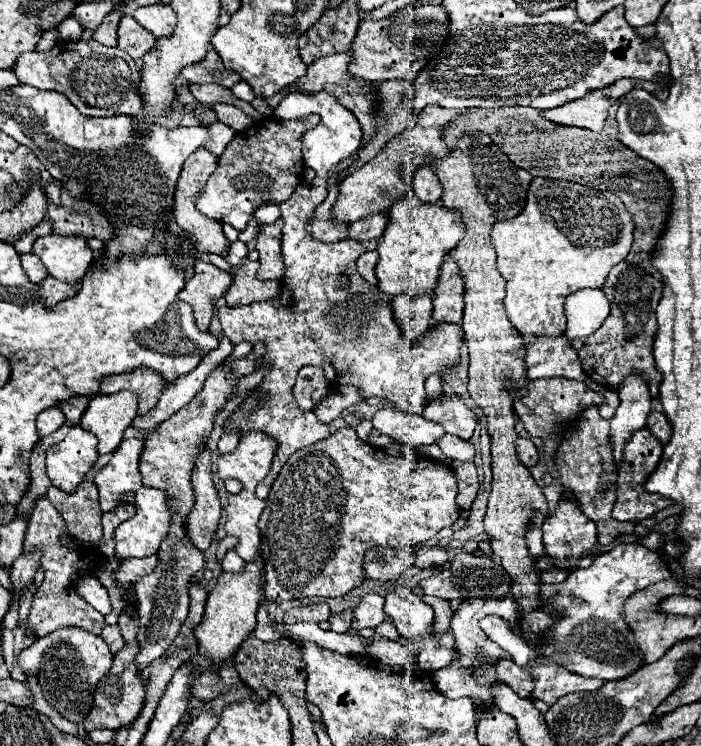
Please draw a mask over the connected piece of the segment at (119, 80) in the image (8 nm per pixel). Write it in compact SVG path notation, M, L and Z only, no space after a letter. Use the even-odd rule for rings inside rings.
M60 41L48 53L22 53L12 67L22 85L32 85L44 91L60 91L70 103L88 117L110 115L140 115L144 99L140 97L140 67L118 47L88 41Z

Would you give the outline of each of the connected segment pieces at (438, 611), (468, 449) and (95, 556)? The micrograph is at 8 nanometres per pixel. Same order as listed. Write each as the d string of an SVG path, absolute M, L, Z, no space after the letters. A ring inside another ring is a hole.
M422 595L422 601L426 601L432 609L434 609L434 629L436 633L442 633L446 629L450 629L450 619L452 619L452 609L448 605L446 599L440 599L440 597L428 597L428 595Z
M446 433L444 437L438 439L438 447L450 459L472 461L472 457L474 457L474 447L468 441L462 441L462 439L458 439L458 437L450 435L450 433Z
M46 497L38 499L24 535L24 553L34 553L34 551L42 553L40 565L44 569L44 583L36 589L36 595L32 599L26 629L34 637L44 637L60 627L80 627L94 635L102 635L102 629L106 625L104 615L98 613L90 603L86 603L76 589L78 581L82 581L88 575L94 575L96 565L100 565L102 561L102 553L98 547L68 549L62 543L64 535L68 535L68 529L64 527L60 511L56 511L56 507Z

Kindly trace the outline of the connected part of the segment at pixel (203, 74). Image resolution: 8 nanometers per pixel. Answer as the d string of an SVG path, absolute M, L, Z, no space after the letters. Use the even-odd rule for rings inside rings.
M214 47L208 49L204 61L198 61L196 65L186 65L182 69L182 75L190 83L218 83L222 87L232 87L240 81L238 73L232 73L230 69L224 67Z

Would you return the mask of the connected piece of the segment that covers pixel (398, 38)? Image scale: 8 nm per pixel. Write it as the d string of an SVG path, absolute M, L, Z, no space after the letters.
M416 5L412 9L400 9L398 13L372 21L364 17L360 21L356 41L350 45L348 75L378 83L388 79L408 79L412 81L418 71L442 49L448 35L448 15L438 5Z

